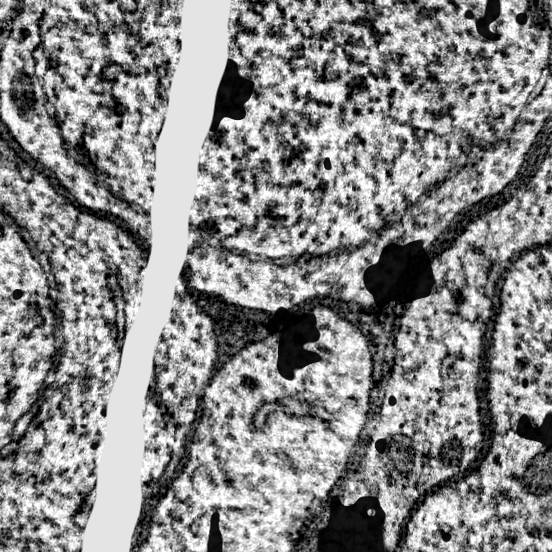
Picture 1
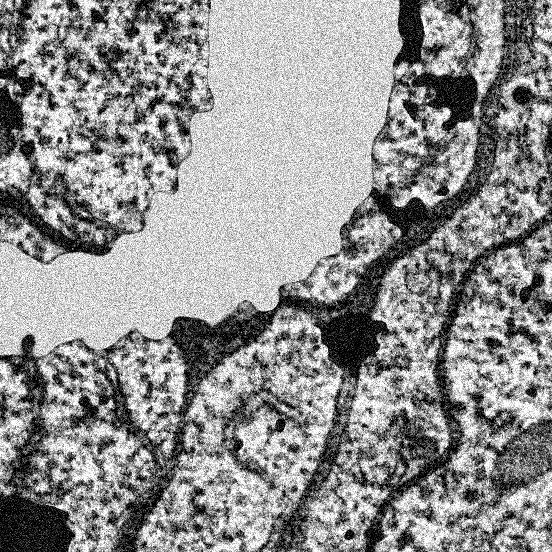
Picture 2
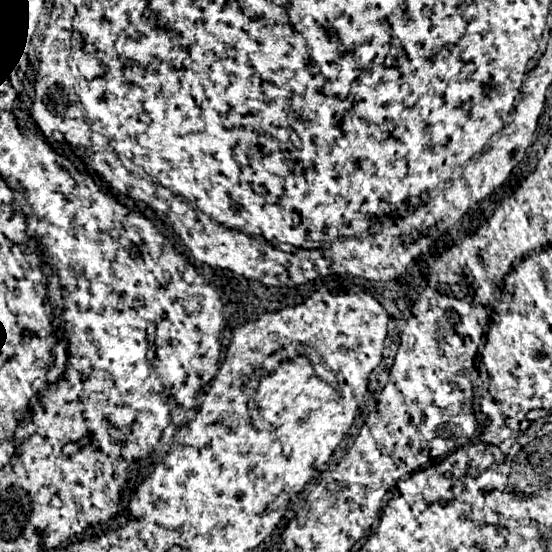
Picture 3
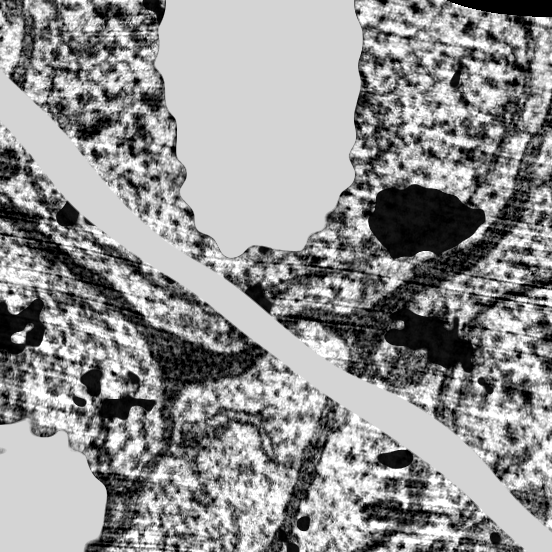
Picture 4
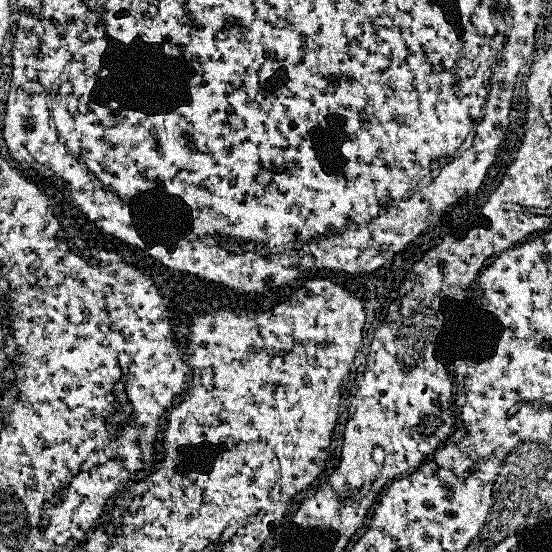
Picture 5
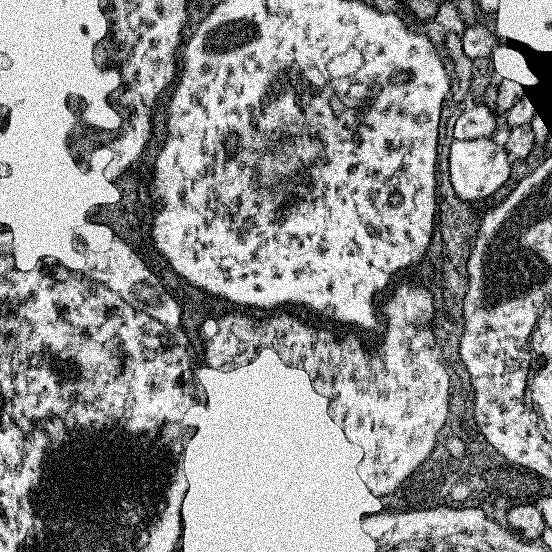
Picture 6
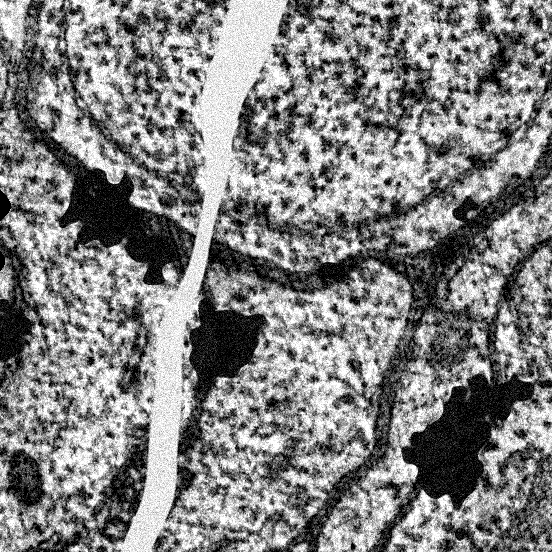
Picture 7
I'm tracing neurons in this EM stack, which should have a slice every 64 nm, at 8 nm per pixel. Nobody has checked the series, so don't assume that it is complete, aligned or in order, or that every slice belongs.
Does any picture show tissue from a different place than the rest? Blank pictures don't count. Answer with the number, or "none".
6

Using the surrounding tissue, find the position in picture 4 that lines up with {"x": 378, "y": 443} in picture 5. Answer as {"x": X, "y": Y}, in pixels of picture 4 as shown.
{"x": 327, "y": 520}

